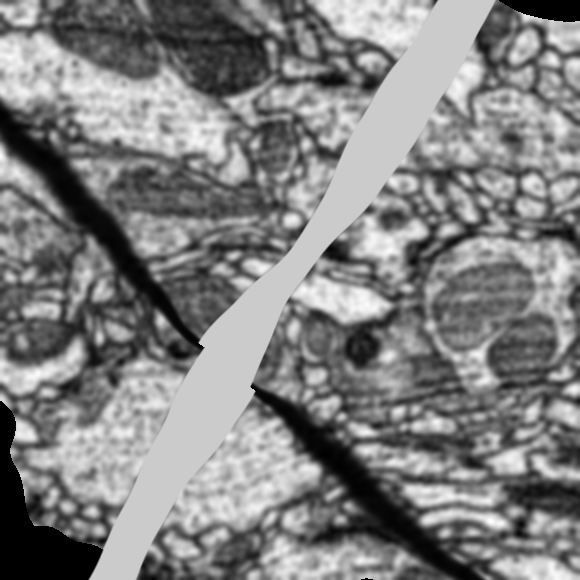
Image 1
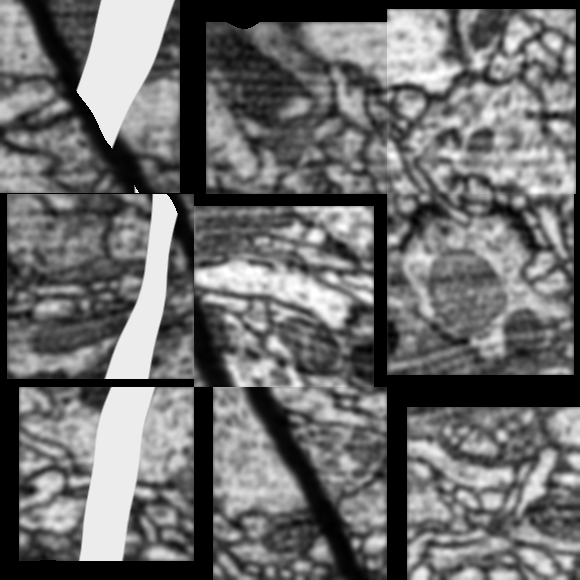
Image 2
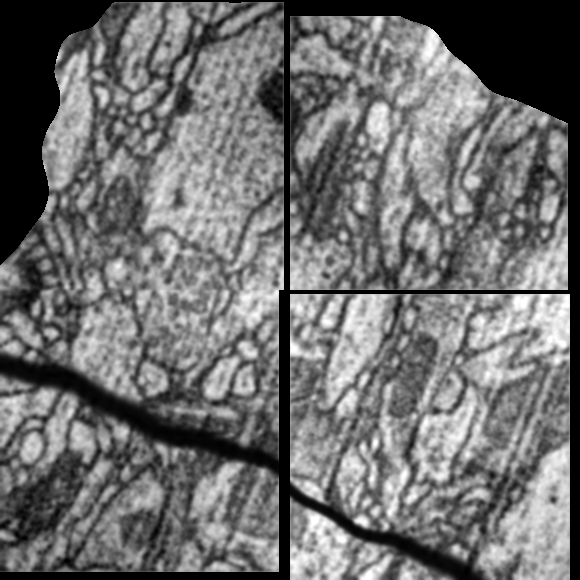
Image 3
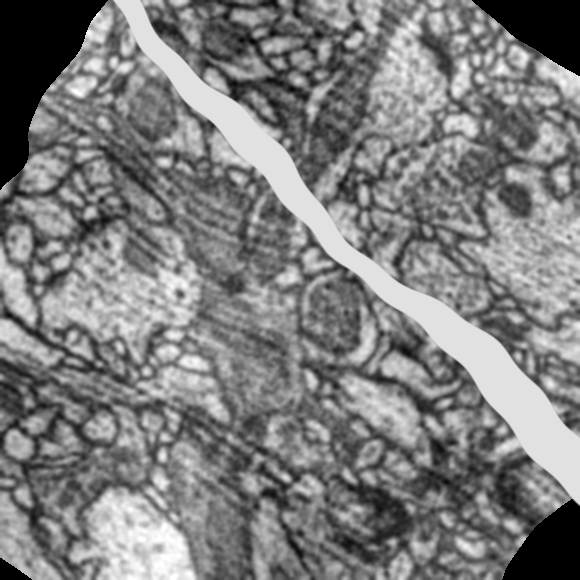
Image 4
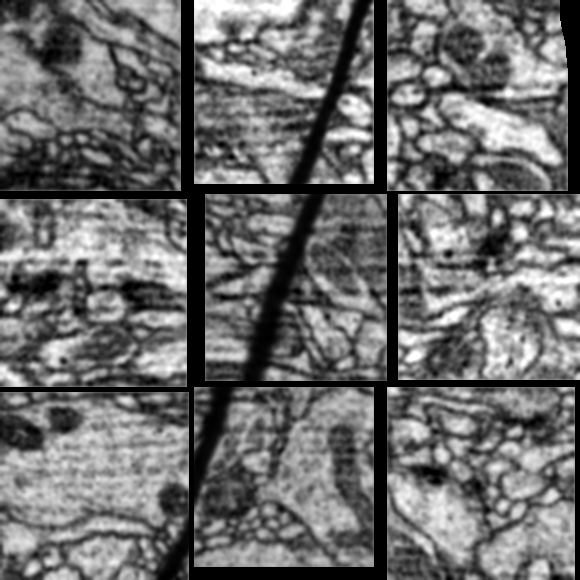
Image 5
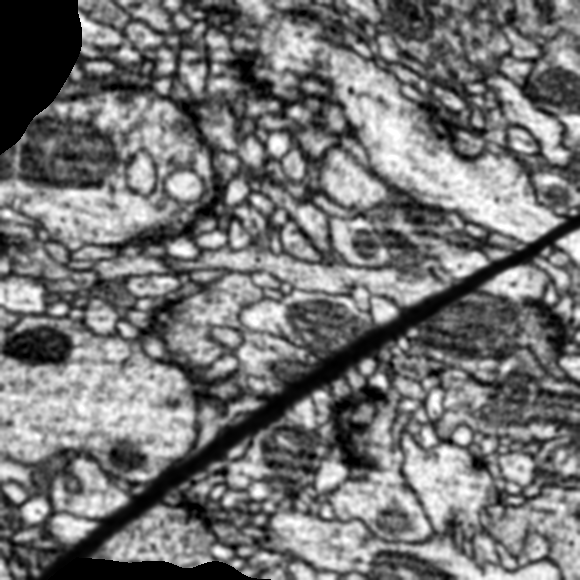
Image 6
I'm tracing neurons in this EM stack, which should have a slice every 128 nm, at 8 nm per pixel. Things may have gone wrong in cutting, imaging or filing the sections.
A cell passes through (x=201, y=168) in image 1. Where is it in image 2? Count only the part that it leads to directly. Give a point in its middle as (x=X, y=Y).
(x=259, y=188)

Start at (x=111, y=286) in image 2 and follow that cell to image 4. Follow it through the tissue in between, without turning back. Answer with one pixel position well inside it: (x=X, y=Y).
(x=468, y=420)

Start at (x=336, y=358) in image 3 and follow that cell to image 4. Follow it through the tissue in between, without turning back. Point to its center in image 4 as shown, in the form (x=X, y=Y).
(x=394, y=415)

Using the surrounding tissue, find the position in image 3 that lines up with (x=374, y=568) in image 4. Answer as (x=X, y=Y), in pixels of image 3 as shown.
(x=531, y=256)

